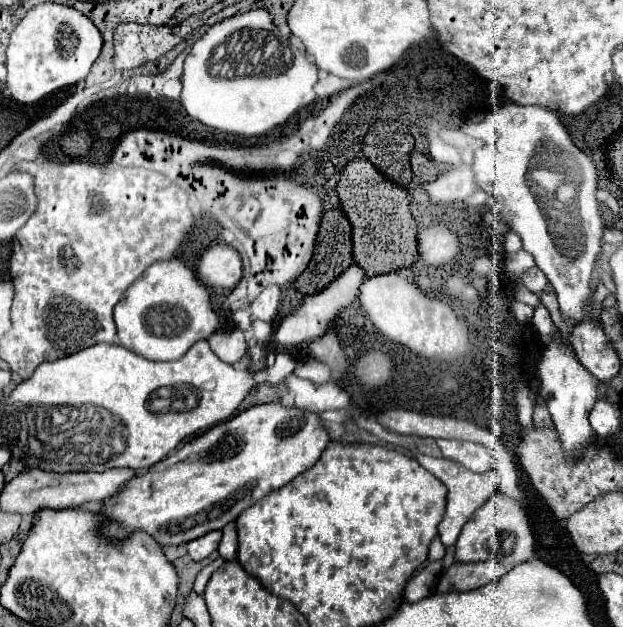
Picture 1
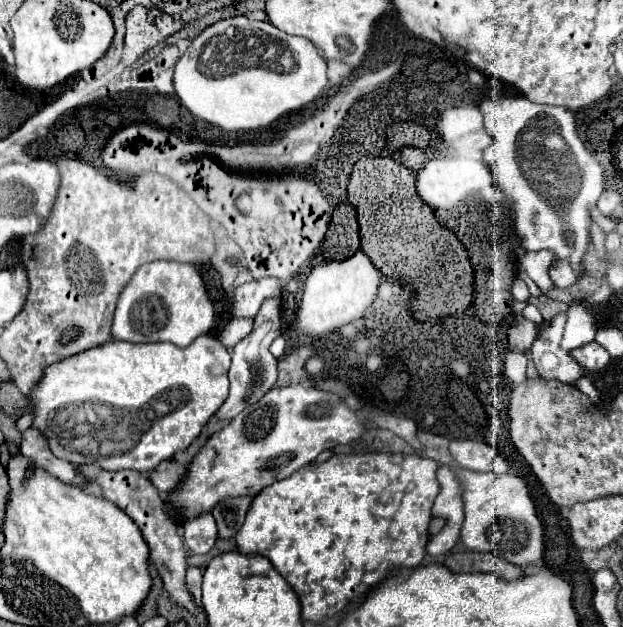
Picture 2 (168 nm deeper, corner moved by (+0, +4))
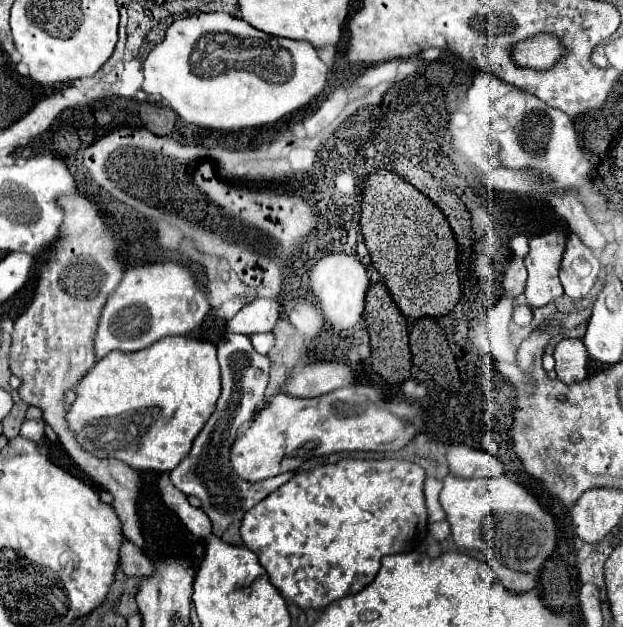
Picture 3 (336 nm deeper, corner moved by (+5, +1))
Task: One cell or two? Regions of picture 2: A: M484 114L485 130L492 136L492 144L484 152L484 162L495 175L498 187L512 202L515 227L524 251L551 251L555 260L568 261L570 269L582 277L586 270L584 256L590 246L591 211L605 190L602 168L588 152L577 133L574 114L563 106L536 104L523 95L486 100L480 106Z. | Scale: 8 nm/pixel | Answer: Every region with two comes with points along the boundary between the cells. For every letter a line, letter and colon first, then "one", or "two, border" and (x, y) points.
A: one

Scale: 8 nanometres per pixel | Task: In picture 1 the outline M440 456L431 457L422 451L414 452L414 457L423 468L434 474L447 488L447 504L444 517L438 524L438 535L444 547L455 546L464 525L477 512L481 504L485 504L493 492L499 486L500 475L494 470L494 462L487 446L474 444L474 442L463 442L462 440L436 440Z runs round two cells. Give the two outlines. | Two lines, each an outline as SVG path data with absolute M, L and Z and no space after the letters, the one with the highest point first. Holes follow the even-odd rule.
M436 440L440 456L461 464L474 473L494 470L494 462L487 446L462 440Z
M416 451L413 454L418 463L423 468L426 468L428 472L434 474L448 490L444 517L438 524L437 530L444 547L455 546L462 528L472 518L474 512L477 512L478 507L481 504L485 504L492 497L493 492L501 482L501 476L495 470L486 473L474 473L464 468L461 464L457 464L443 456L431 457L427 453L424 453L425 456L422 456L422 454L417 454L419 452L422 451Z

